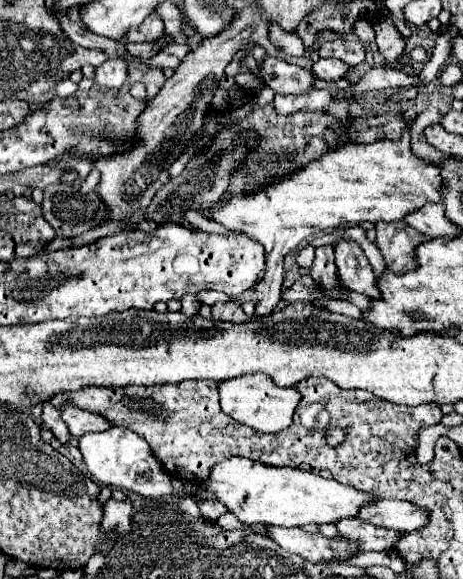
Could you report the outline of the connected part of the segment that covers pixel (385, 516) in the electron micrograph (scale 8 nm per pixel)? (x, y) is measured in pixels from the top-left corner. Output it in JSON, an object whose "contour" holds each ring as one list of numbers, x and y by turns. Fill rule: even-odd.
{"contour":[[373,499,371,505,365,505,363,511,359,511,355,517,361,521,371,521,371,525,395,529,399,533,419,529,427,523,425,509,395,499]]}

